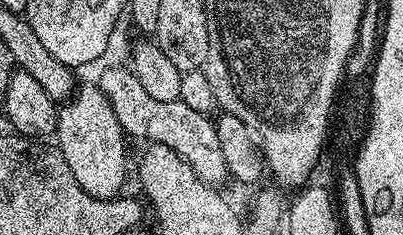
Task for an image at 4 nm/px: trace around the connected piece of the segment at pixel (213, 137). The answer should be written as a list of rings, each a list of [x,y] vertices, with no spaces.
[[[127,65],[112,66],[104,70],[98,79],[98,85],[110,108],[114,108],[114,116],[118,116],[118,124],[124,129],[125,135],[136,138],[145,138],[145,143],[159,144],[178,152],[199,178],[213,188],[223,187],[224,181],[229,181],[230,175],[226,168],[226,159],[222,157],[222,148],[218,145],[215,121],[202,112],[194,112],[179,100],[167,102],[154,100],[138,84],[138,76],[133,74]]]

